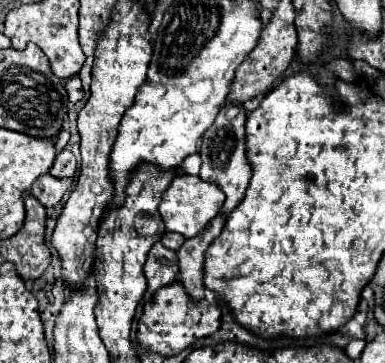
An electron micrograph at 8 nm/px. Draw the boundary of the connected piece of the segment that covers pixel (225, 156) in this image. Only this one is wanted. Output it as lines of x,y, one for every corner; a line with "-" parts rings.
226,104
221,108
213,126
203,134
203,144
201,144
201,150
199,150
203,164
201,164
199,176
205,182
217,184
225,192
227,200
221,208
221,214
229,214
243,200
243,194
245,194
245,190
249,186
249,180
251,180
251,174
253,174
253,168
247,160
245,118
247,118
247,112
241,105

